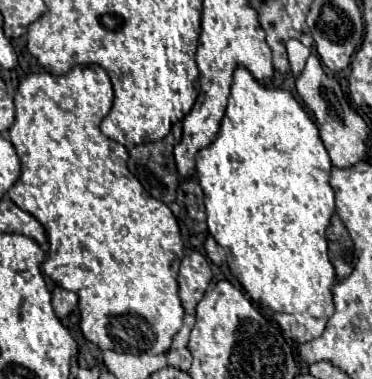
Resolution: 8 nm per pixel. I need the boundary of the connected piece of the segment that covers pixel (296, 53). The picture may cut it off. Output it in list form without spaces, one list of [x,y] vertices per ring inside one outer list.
[[[288,40],[288,42],[286,42],[286,50],[288,50],[292,74],[298,78],[300,72],[304,70],[304,64],[306,64],[308,56],[310,56],[310,48],[302,46],[298,40]]]

